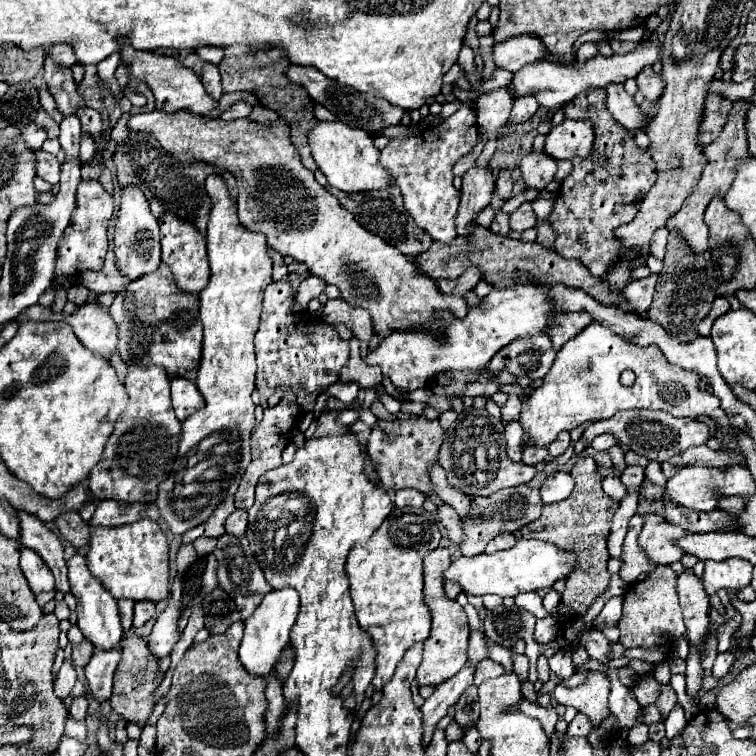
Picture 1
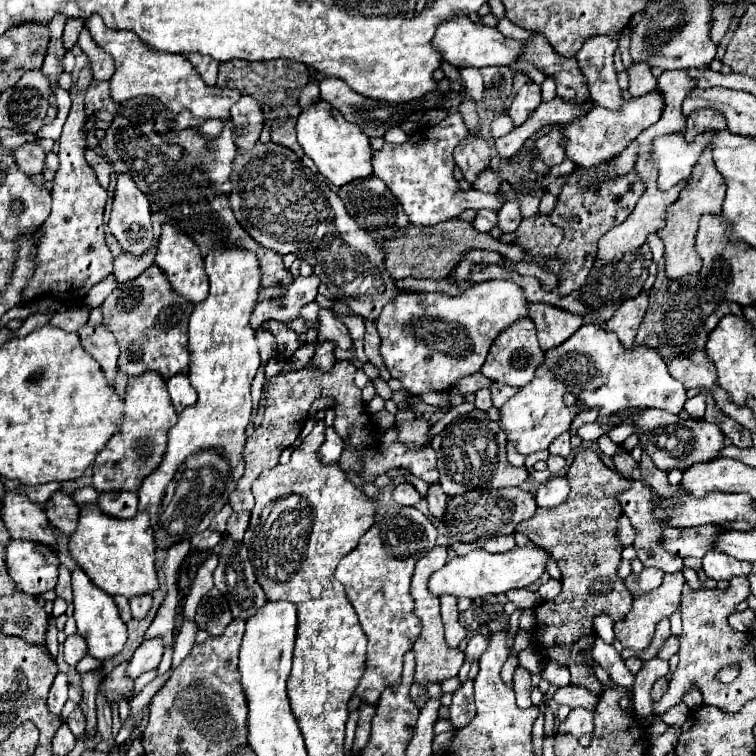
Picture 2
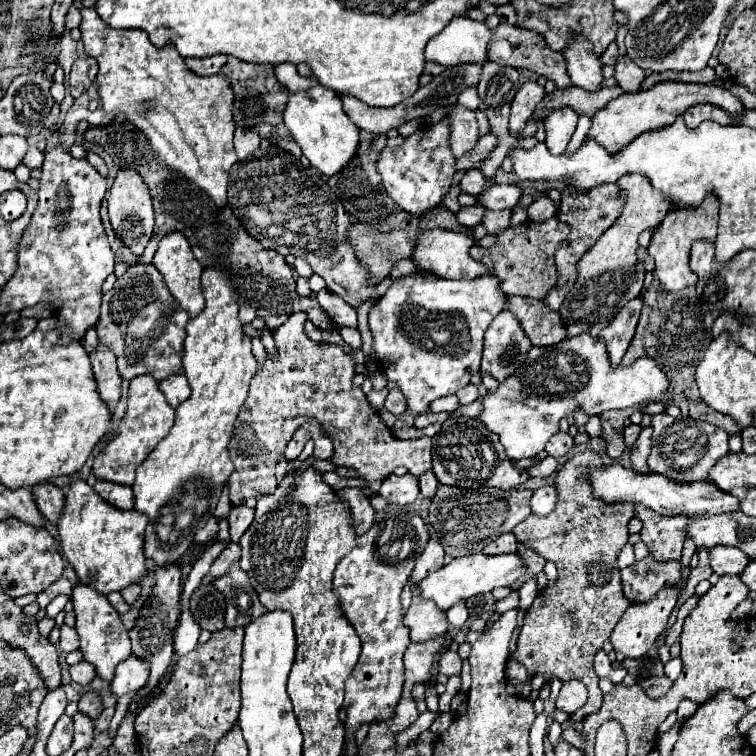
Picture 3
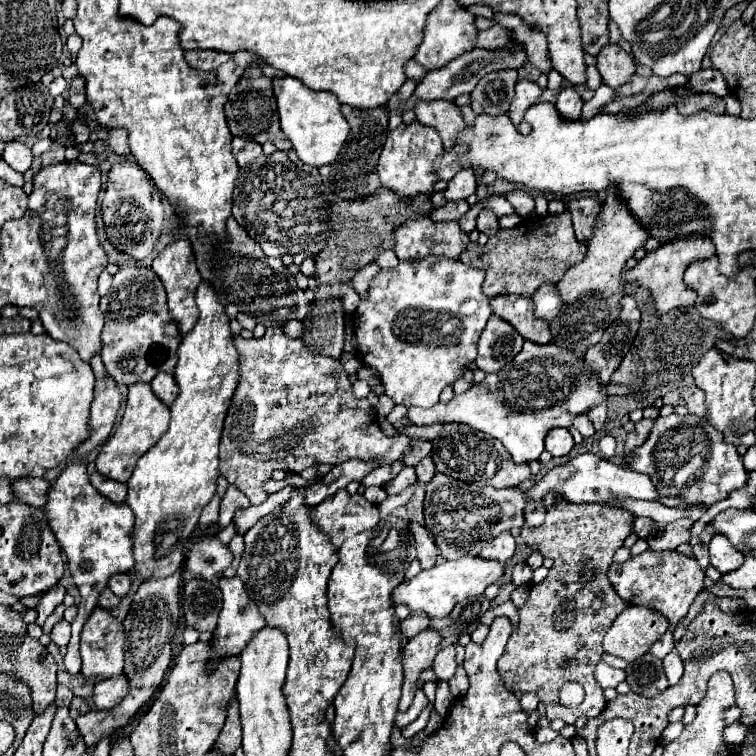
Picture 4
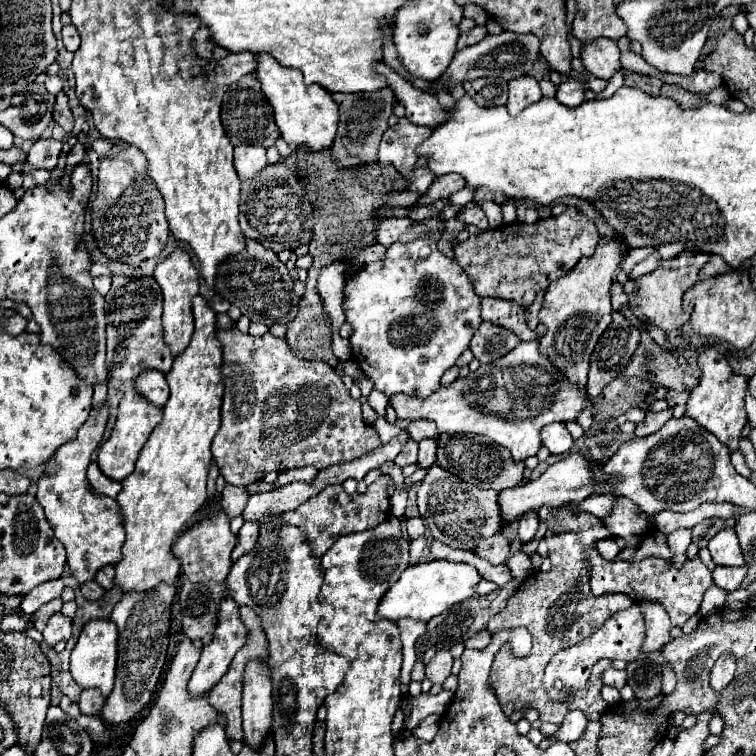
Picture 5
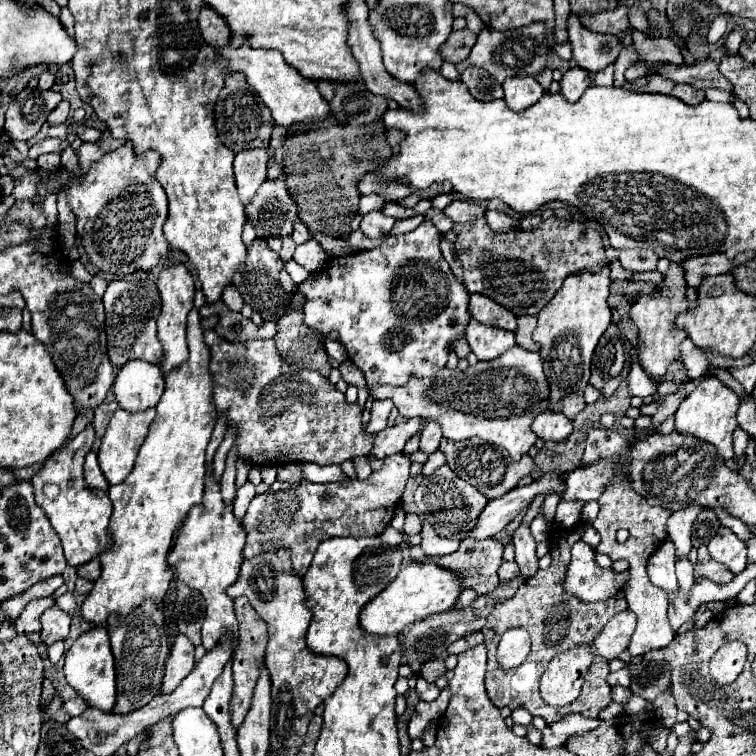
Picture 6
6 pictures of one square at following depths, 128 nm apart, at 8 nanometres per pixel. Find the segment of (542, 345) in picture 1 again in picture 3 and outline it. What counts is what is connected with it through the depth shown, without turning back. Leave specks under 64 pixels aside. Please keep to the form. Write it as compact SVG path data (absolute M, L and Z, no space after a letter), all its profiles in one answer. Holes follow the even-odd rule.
M504 310L500 316L496 316L486 332L482 372L488 372L498 382L504 382L524 364L530 348L532 342L518 318L512 312Z

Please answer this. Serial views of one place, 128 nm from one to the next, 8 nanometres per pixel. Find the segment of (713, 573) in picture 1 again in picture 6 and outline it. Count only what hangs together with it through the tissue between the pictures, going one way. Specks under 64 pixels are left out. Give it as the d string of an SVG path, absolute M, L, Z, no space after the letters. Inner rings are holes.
M720 526L708 544L708 552L716 562L726 564L734 574L740 574L746 568L746 544L730 528Z

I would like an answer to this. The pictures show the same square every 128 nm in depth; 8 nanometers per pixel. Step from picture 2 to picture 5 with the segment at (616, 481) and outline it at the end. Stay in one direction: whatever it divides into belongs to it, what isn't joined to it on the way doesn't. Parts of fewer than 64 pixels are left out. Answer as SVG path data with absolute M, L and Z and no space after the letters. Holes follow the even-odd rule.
M540 508L540 520L546 524L592 524L592 528L582 530L582 532L566 532L566 534L556 534L546 538L548 542L548 556L552 562L552 568L548 574L534 574L534 578L528 578L522 582L522 586L516 590L516 594L508 600L506 608L492 616L488 622L488 632L494 634L498 628L516 628L524 626L532 634L532 652L524 658L518 658L512 654L510 644L504 644L500 652L494 658L492 672L490 672L490 684L496 690L496 696L502 706L508 702L516 704L516 710L524 708L524 704L532 704L540 712L540 720L546 722L556 722L560 724L564 716L572 710L582 710L584 714L592 712L604 712L608 704L600 696L602 688L602 672L612 664L612 660L598 660L598 664L592 668L590 680L584 686L584 694L578 694L578 698L566 698L562 702L548 700L544 698L544 684L542 684L542 674L546 663L550 659L568 648L578 644L580 640L592 636L612 614L626 610L632 606L632 600L624 594L602 594L594 596L590 590L590 564L588 564L588 552L596 548L596 542L614 538L610 530L602 524L602 518L596 518L594 514L586 512L572 512L566 508Z

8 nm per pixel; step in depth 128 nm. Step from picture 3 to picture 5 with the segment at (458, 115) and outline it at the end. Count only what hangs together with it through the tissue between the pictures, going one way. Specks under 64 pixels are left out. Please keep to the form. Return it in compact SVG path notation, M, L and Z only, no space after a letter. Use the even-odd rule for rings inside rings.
M384 62L376 64L376 70L388 78L388 86L394 90L396 98L404 104L408 120L412 120L414 124L430 126L430 128L440 126L448 120L448 112L438 104L436 96L414 88L406 78L390 70Z

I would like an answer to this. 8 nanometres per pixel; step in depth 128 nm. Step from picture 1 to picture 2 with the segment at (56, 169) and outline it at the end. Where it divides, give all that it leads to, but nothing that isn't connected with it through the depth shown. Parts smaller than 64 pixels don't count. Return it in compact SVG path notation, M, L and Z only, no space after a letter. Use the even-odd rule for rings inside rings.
M22 144L18 150L14 150L16 162L20 164L20 170L24 170L28 176L42 174L46 170L46 150L38 144Z

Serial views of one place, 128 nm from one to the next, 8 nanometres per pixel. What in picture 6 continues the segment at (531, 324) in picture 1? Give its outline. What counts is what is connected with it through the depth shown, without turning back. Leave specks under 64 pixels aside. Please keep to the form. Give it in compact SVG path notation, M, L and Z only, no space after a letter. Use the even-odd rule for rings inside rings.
M426 220L416 230L386 238L378 248L364 250L352 256L332 258L332 264L318 274L312 274L298 286L306 296L304 322L322 332L338 332L338 342L346 348L348 358L364 372L368 388L378 384L402 386L412 376L434 378L448 362L452 344L464 336L472 316L468 314L470 292L456 280L448 262L440 254L440 232Z

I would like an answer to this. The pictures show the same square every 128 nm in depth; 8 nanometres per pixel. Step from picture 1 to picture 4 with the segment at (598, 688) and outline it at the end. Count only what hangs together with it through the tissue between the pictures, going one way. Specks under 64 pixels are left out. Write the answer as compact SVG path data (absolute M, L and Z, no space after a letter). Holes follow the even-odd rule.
M568 682L560 690L560 704L562 706L576 706L584 700L584 690L576 682Z

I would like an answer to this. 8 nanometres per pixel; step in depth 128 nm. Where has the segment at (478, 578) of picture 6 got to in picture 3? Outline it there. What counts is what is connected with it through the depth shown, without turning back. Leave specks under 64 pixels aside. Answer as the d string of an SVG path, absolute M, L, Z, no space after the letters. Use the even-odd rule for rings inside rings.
M502 534L498 540L488 544L482 552L484 554L508 554L508 552L516 552L516 544L518 540L514 538L514 534Z

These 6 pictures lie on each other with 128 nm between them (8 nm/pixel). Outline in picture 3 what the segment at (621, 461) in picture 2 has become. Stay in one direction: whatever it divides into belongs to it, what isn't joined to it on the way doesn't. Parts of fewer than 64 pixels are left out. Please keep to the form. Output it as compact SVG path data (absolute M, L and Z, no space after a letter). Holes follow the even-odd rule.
M602 422L602 428L604 428L602 438L606 440L606 454L608 454L612 460L620 458L620 456L624 454L624 448L626 448L622 434L616 432L616 430L614 430L610 424L606 424L606 422Z

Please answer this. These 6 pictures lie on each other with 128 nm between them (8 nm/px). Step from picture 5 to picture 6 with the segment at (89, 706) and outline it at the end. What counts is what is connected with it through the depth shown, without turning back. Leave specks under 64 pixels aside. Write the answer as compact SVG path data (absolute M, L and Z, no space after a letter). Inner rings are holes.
M76 696L76 698L68 700L68 702L64 702L64 710L66 710L70 716L80 716L86 708L88 708L88 704L86 704L86 700L84 700L82 696Z

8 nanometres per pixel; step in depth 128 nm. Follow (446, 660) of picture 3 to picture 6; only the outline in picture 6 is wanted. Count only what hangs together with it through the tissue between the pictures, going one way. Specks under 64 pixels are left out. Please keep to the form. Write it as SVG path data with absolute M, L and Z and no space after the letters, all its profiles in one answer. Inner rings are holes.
M436 658L436 660L430 660L422 666L422 678L428 680L428 682L436 682L440 676L446 674L446 664L442 658Z

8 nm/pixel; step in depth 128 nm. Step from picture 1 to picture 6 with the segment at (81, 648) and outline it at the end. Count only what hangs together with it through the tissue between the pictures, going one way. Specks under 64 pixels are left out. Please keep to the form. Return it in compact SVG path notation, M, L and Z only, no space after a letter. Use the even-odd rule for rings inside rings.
M52 606L42 614L40 620L42 620L40 636L46 646L50 646L58 640L66 640L68 630L70 630L70 620L72 620L70 614L62 612L58 606Z

